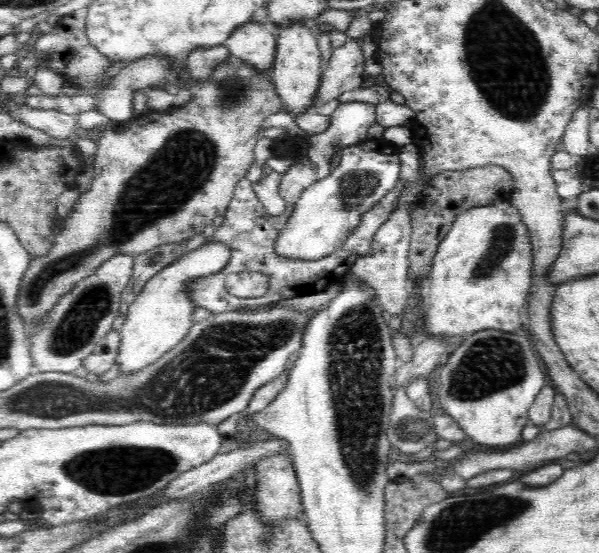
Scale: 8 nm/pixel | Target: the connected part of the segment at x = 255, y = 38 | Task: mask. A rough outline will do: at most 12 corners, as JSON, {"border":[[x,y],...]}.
{"border":[[263,22],[238,27],[223,44],[260,71],[274,64],[277,33]]}

